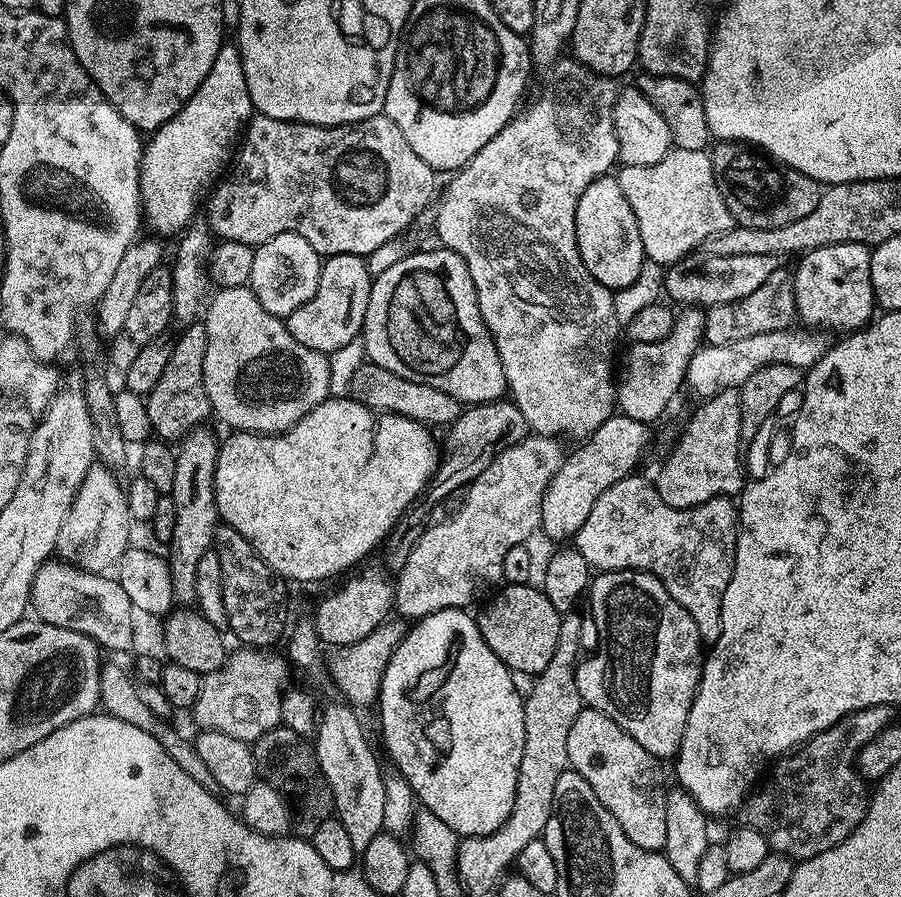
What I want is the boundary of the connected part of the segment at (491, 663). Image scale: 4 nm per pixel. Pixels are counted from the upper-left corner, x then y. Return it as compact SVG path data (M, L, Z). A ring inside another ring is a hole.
M447 608L438 610L429 616L419 617L409 627L398 650L394 650L382 674L378 709L380 708L380 736L384 739L384 748L388 751L389 758L396 763L395 771L403 776L404 781L412 787L412 793L416 796L417 801L446 822L450 830L456 832L460 838L490 835L492 831L498 830L509 818L511 806L514 804L515 783L518 781L518 768L522 762L523 739L526 731L524 731L523 721L525 697L516 689L516 684L512 679L514 679L513 673L483 640L479 632L477 617L471 611L462 608Z

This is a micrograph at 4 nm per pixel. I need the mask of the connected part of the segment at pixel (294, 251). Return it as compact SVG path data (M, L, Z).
M278 234L264 244L255 245L254 266L250 270L248 284L264 309L275 316L287 318L291 312L298 310L298 306L302 306L302 302L310 302L310 298L314 298L321 263L320 253L306 242L306 238L302 238L302 234Z

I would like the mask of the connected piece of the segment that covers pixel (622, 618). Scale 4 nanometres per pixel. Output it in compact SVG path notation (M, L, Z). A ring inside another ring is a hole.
M601 572L591 581L592 616L604 641L593 656L586 655L576 665L578 694L589 708L606 714L638 746L643 746L657 758L675 757L680 750L686 718L700 685L702 667L702 641L694 618L670 598L666 586L648 572Z

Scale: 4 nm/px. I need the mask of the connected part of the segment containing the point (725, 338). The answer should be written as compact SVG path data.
M777 270L754 290L754 294L746 294L738 302L726 302L725 304L711 305L704 312L703 339L714 346L726 346L738 342L742 338L750 338L754 334L773 332L783 328L793 327L796 315L796 299L794 298L794 286L792 276Z

